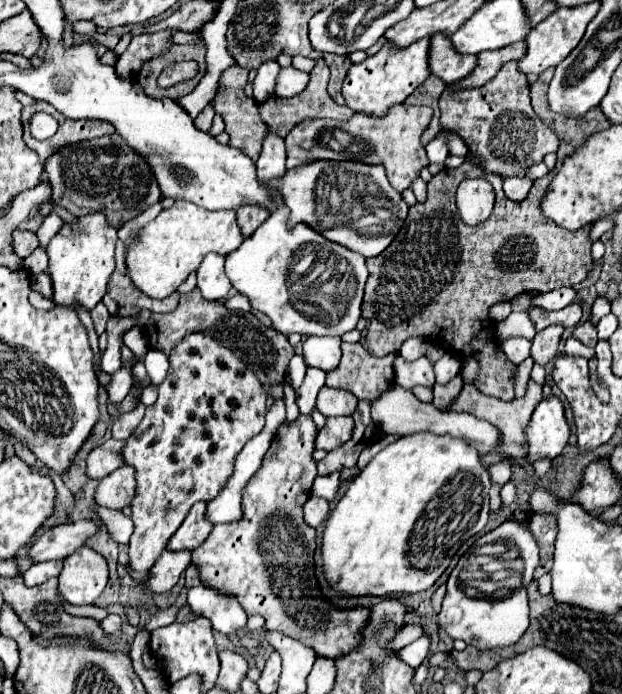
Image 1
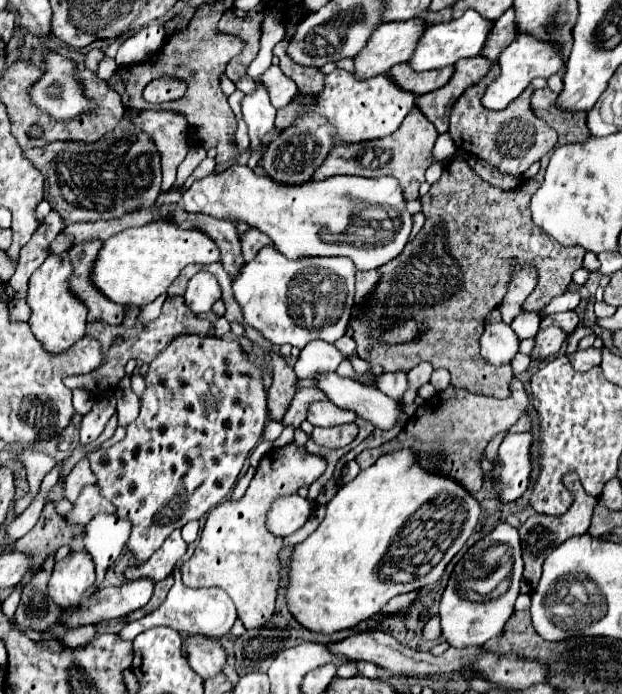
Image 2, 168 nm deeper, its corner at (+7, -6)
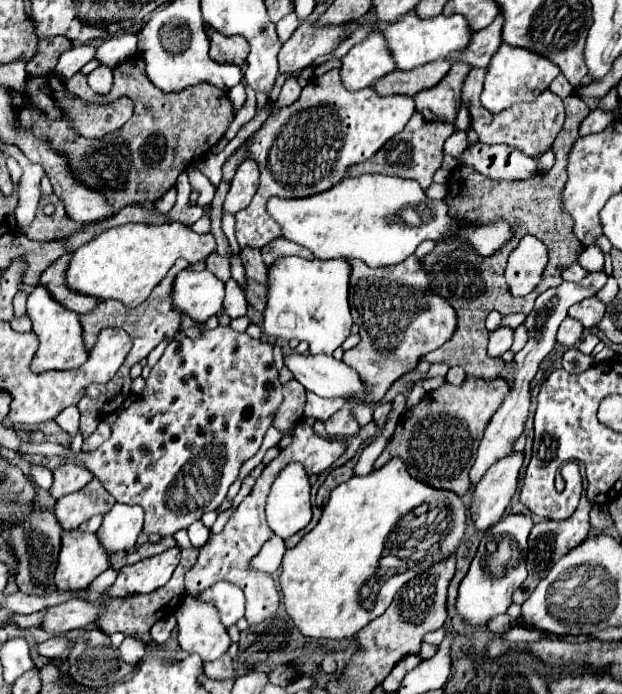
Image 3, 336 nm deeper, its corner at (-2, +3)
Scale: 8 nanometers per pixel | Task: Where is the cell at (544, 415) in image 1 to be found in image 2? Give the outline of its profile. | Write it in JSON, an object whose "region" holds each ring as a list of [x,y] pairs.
{"region":[[[533,432],[507,434],[499,446],[497,468],[493,470],[495,490],[503,502],[517,500],[531,480],[531,446]]]}

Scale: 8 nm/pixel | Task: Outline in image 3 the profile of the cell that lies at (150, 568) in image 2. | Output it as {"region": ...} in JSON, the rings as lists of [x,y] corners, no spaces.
{"region":[[[174,547],[156,557],[144,559],[134,565],[126,565],[118,571],[114,585],[110,585],[106,593],[110,597],[130,597],[130,595],[152,593],[170,581],[178,561],[180,561],[180,549]]]}

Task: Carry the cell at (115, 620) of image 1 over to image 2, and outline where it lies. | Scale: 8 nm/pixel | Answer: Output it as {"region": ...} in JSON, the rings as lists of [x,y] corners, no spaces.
{"region":[[[97,624],[75,628],[75,630],[71,630],[69,634],[65,634],[65,638],[63,638],[61,642],[63,642],[65,646],[79,646],[79,644],[89,642],[93,636],[97,636]]]}

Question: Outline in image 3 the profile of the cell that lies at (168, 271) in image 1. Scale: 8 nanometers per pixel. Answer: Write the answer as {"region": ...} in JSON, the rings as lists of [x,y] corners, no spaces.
{"region":[[[182,223],[120,225],[106,229],[74,251],[66,271],[66,285],[76,293],[96,297],[98,301],[116,299],[126,307],[138,307],[148,299],[162,277],[166,277],[178,257],[186,259],[188,263],[198,263],[214,249],[214,235],[198,235]]]}

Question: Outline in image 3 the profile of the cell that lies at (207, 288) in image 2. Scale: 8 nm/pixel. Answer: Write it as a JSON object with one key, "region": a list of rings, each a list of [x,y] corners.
{"region":[[[180,271],[172,285],[174,309],[198,323],[218,315],[224,299],[224,283],[210,271]]]}

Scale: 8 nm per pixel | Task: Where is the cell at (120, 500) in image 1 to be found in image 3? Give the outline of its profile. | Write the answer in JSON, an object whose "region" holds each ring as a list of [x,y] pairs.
{"region":[[[92,479],[78,493],[64,495],[54,505],[54,515],[62,529],[76,529],[94,515],[104,515],[114,507],[114,497],[106,493],[98,479]]]}

